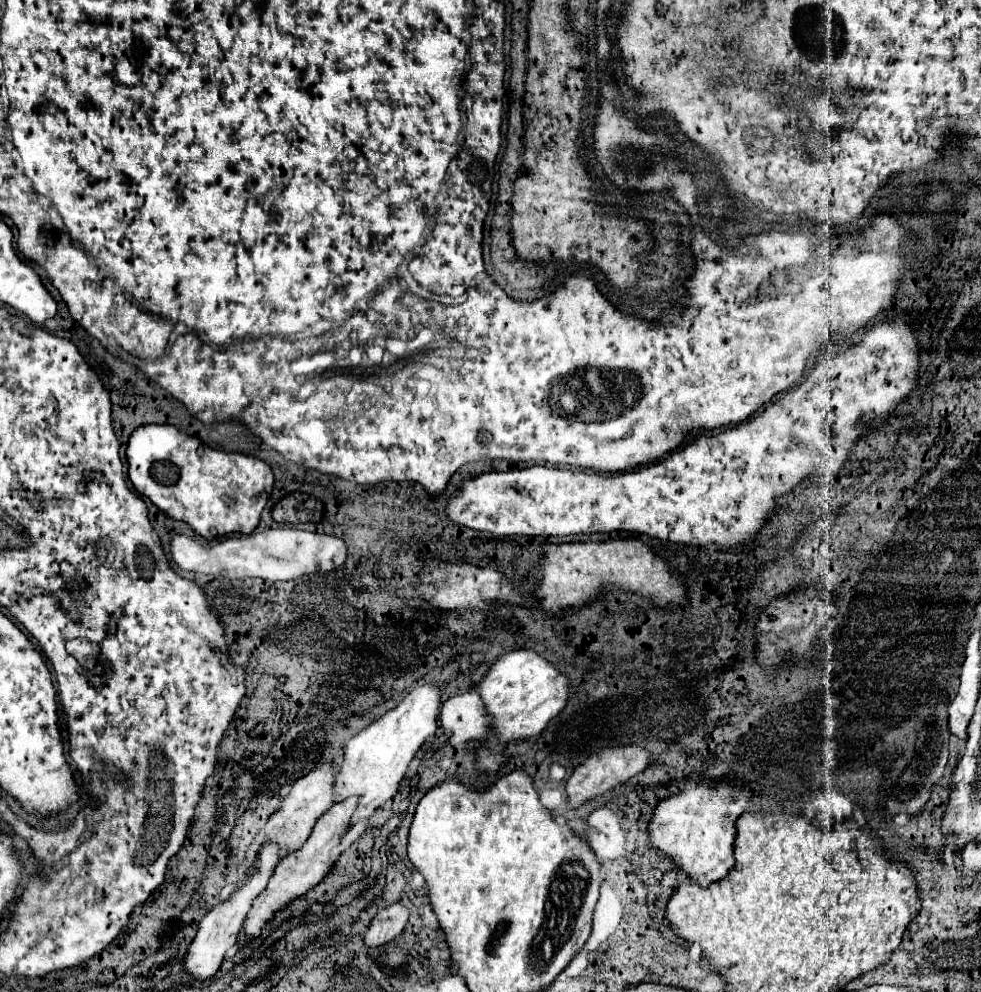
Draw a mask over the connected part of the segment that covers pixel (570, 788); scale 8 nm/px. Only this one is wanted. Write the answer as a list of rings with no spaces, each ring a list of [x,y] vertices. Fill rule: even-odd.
[[[621,745],[621,747],[605,747],[603,753],[589,753],[589,757],[573,771],[573,775],[567,781],[567,795],[569,795],[569,807],[579,807],[589,799],[595,799],[609,789],[629,781],[633,775],[645,771],[649,767],[651,753],[643,749],[641,745]]]

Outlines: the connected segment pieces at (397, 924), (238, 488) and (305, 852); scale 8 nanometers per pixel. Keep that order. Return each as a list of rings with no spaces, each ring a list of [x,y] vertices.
[[[401,901],[391,903],[389,907],[381,909],[371,921],[369,931],[365,935],[365,943],[369,947],[377,947],[393,941],[397,935],[401,935],[407,919],[409,919],[409,909]]]
[[[141,425],[135,429],[127,443],[127,461],[133,487],[141,495],[149,497],[169,517],[189,523],[205,539],[211,539],[211,529],[217,529],[219,535],[251,533],[259,525],[261,511],[273,491],[275,481],[273,471],[265,461],[253,455],[211,449],[201,445],[197,437],[183,433],[173,425]]]
[[[347,797],[345,801],[341,803],[335,803],[329,811],[325,811],[319,821],[315,823],[309,839],[303,843],[301,849],[289,853],[287,857],[281,859],[281,863],[277,865],[273,877],[269,879],[269,885],[265,887],[265,891],[253,901],[253,907],[247,915],[247,921],[245,921],[245,927],[241,931],[241,937],[239,937],[239,943],[247,943],[251,937],[257,937],[261,933],[261,927],[273,919],[273,913],[279,911],[283,905],[287,905],[289,901],[293,901],[295,897],[301,897],[305,895],[311,887],[315,887],[329,871],[331,871],[331,851],[335,847],[341,845],[345,833],[349,831],[349,825],[351,825],[351,817],[359,805],[359,799],[361,797]]]

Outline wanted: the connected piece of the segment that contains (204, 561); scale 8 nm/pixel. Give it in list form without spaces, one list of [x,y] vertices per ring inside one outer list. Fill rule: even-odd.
[[[279,525],[277,529],[255,531],[251,535],[229,537],[215,547],[203,547],[197,539],[183,533],[171,533],[171,557],[173,561],[194,573],[221,575],[227,579],[241,577],[263,577],[271,581],[289,581],[293,577],[313,573],[313,571],[331,571],[345,563],[345,543],[331,535],[303,531],[295,525]]]

